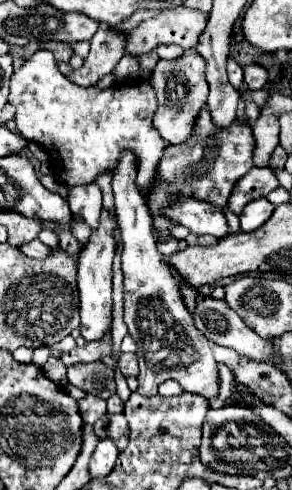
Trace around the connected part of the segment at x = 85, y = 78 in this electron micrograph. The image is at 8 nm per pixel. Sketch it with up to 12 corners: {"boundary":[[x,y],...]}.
{"boundary":[[99,28],[91,52],[69,74],[77,86],[95,86],[125,54],[125,36]]}

